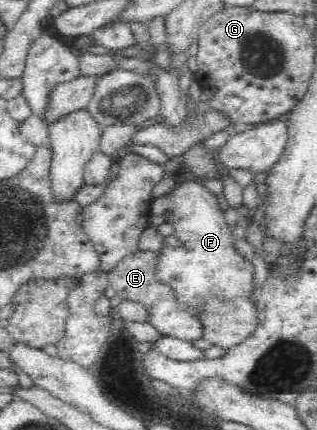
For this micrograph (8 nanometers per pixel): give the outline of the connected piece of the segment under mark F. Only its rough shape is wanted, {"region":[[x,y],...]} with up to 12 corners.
{"region":[[188,178],[156,281],[228,351],[257,327],[255,264],[215,194]]}

